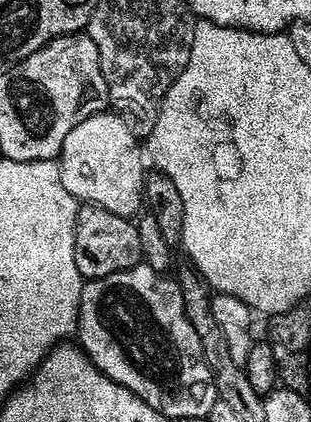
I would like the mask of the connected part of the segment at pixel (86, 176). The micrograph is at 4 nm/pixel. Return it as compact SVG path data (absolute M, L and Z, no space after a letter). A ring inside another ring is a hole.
M103 111L84 119L84 123L76 123L72 131L68 131L68 139L64 139L62 152L57 158L58 170L64 191L73 195L79 203L86 202L98 205L104 211L112 211L112 215L120 215L131 219L137 218L144 209L144 186L147 170L144 165L144 153L140 148L139 138L113 111Z

